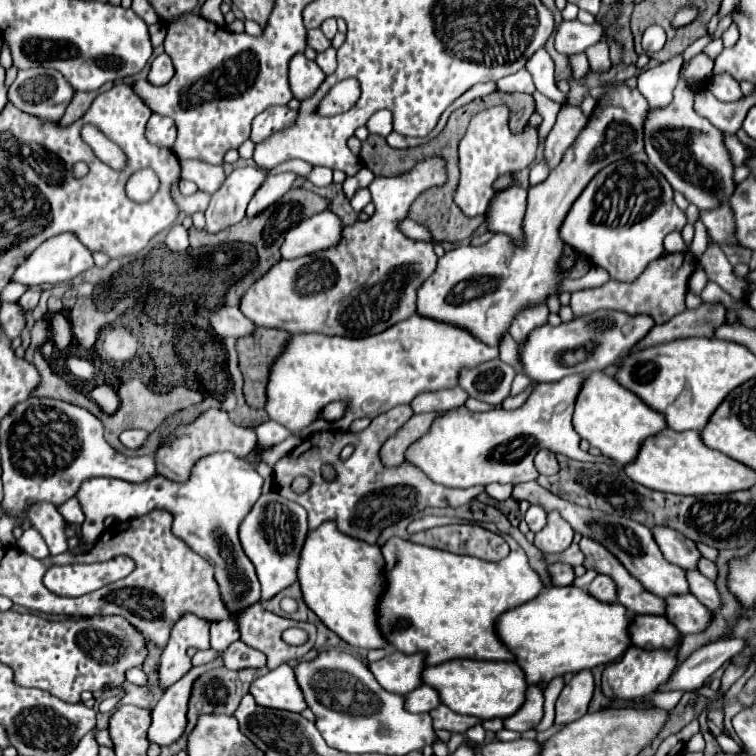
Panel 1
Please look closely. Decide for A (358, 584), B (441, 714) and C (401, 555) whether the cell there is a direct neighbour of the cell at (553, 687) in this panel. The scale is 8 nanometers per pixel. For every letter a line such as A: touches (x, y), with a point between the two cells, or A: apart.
A: apart
B: apart
C: apart

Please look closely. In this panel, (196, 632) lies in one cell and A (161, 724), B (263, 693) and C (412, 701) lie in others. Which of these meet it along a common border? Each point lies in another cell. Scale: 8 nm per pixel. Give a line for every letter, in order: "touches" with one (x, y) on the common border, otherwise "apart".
A: touches (178, 679)
B: apart
C: apart

